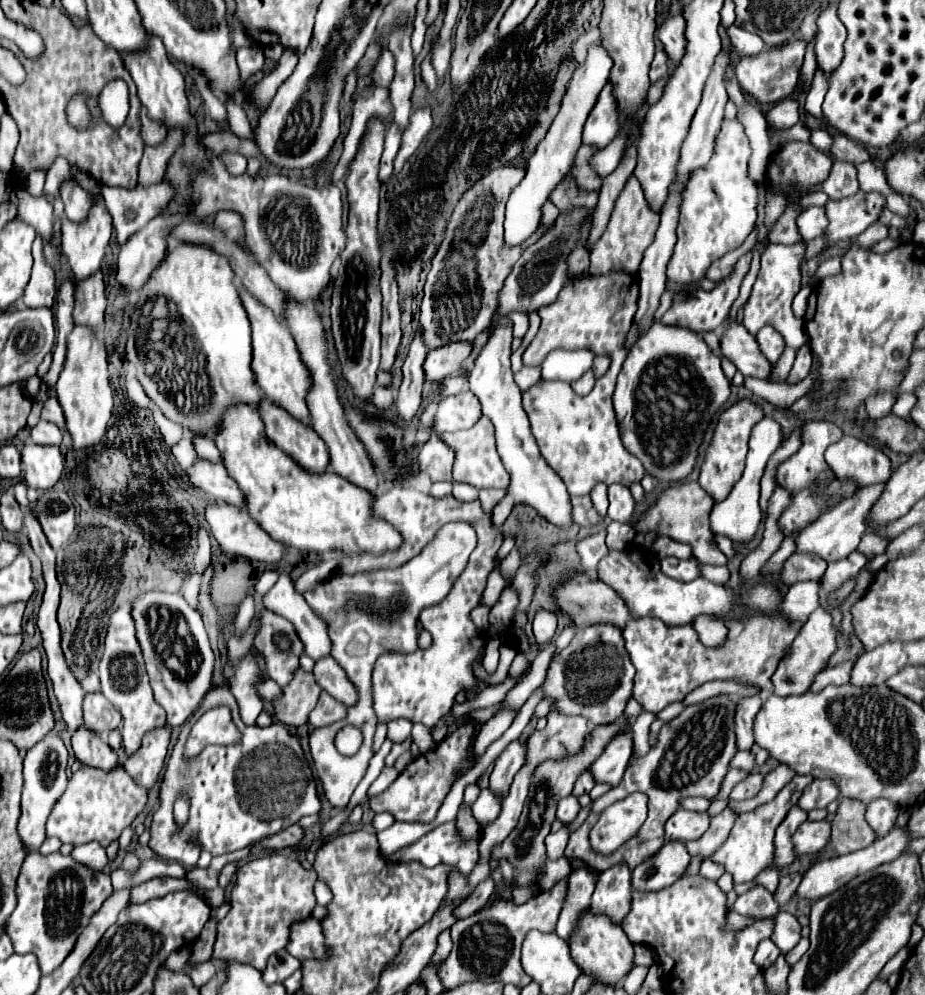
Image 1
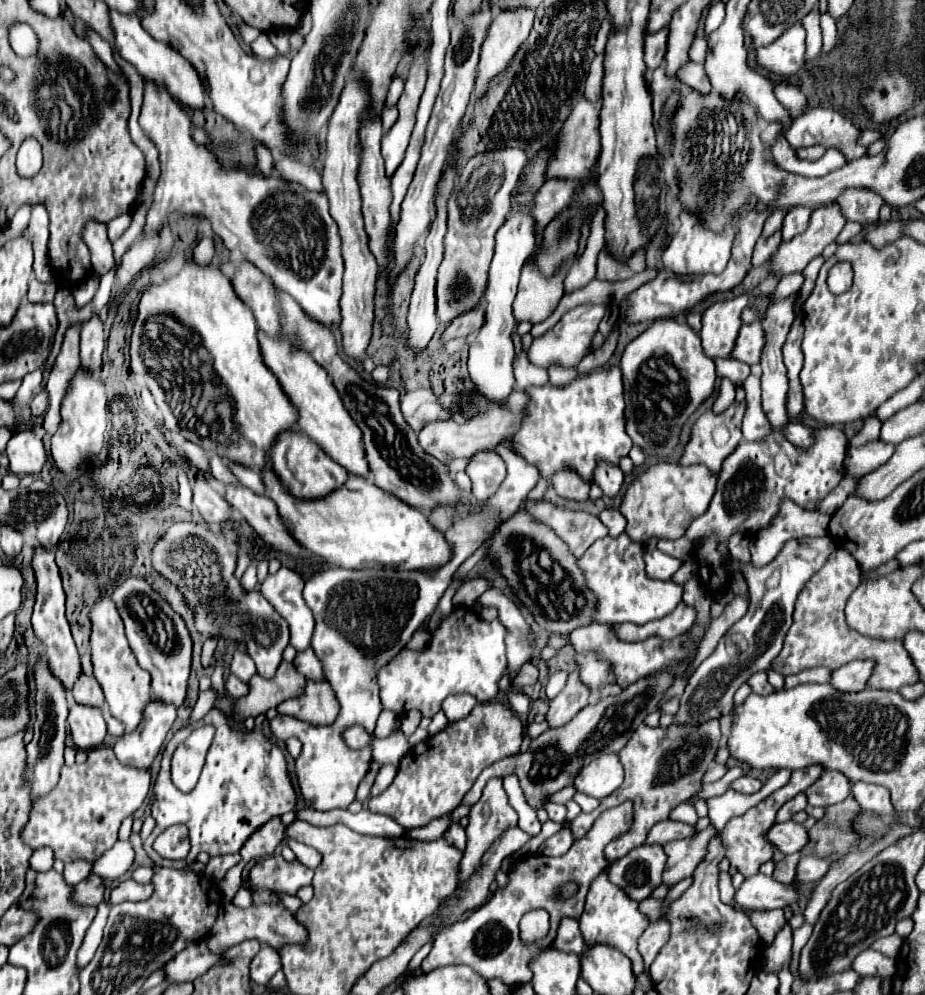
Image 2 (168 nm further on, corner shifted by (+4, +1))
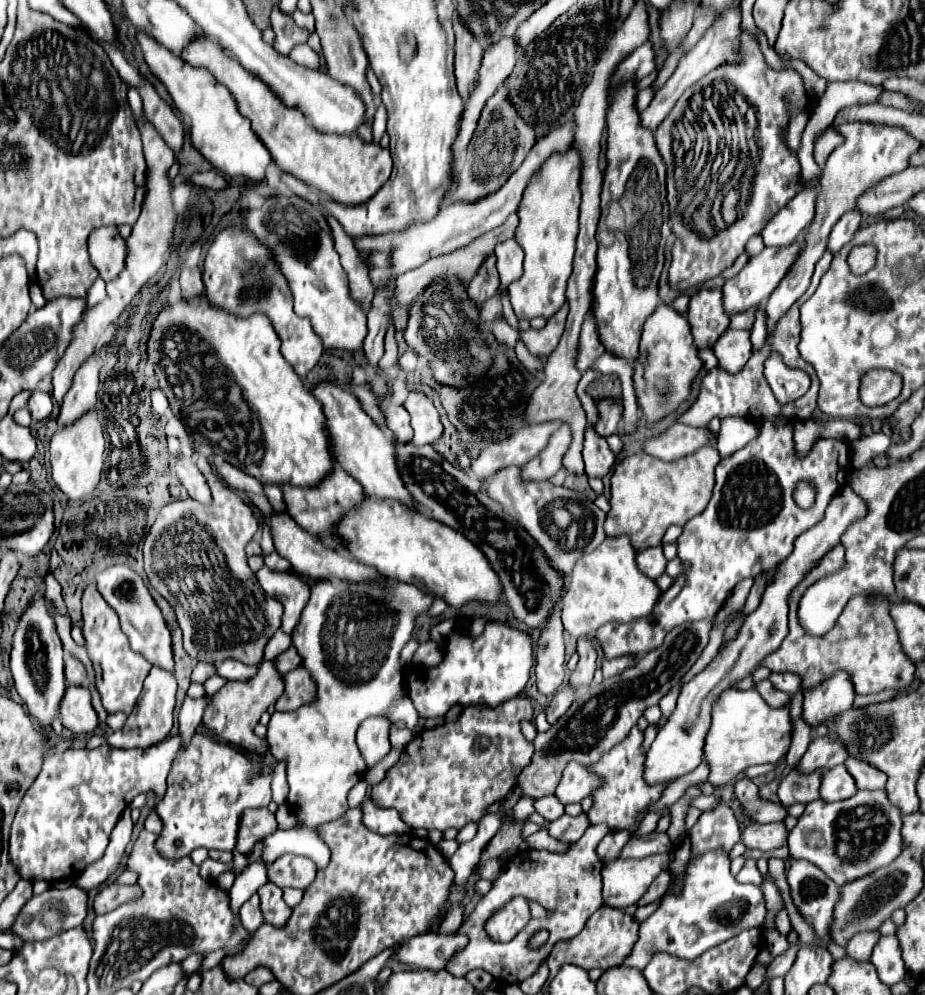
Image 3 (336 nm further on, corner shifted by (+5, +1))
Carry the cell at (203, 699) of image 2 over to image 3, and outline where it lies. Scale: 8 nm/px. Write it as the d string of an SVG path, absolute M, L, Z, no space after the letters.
M179 735L161 741L159 745L151 745L145 749L115 749L111 745L103 745L97 749L87 747L69 747L61 753L53 753L45 759L41 773L27 789L21 805L17 809L11 841L9 841L9 861L17 869L19 877L25 881L71 881L77 877L87 865L95 863L103 857L109 835L119 821L123 809L133 801L135 795L155 791L155 795L165 793L165 781L171 771L171 765L179 753Z

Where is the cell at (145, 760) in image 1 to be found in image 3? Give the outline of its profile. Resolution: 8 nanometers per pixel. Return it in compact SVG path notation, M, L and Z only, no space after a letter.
M151 667L145 685L143 685L143 695L139 697L135 709L131 711L131 715L127 717L123 729L119 733L113 733L109 737L109 743L117 749L135 749L135 747L149 747L149 745L157 745L159 741L163 741L171 727L173 727L173 709L175 709L175 691L177 691L177 683L175 677L161 669L161 667Z

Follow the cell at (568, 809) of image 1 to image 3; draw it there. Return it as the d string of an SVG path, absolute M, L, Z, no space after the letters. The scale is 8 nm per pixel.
M547 795L547 797L539 797L539 799L535 799L535 811L539 813L539 815L543 815L545 819L549 819L549 821L555 821L555 819L559 819L565 811L563 811L563 805L557 801L557 797L555 795Z

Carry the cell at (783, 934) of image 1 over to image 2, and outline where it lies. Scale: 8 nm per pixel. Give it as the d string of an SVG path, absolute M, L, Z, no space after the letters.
M784 923L784 927L776 933L774 941L764 952L764 970L776 973L790 959L790 951L792 951L792 927Z

